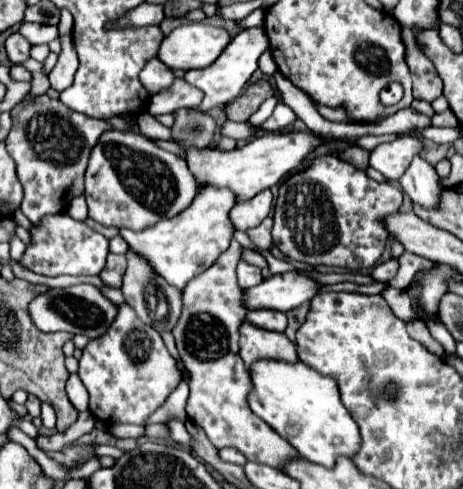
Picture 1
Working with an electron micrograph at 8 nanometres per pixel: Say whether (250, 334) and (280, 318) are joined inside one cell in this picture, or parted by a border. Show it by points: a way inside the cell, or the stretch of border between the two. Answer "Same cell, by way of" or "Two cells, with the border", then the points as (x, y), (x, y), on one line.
Two cells, with the border (246, 319), (250, 320), (253, 324), (255, 324), (255, 326), (258, 326), (259, 328), (285, 333)

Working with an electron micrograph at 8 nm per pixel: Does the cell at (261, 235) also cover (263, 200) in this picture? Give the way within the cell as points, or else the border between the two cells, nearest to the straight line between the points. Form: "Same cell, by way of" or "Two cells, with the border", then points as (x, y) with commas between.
Two cells, with the border (247, 230), (255, 228), (255, 226), (258, 226), (264, 220)

